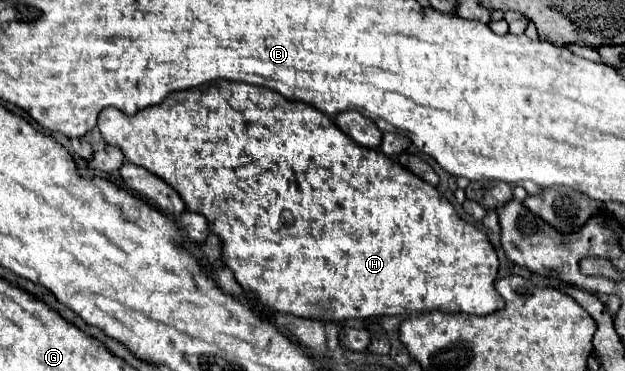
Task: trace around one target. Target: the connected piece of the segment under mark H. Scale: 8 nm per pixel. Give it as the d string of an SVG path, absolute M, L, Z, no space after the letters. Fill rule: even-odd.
M220 80L212 85L198 85L196 89L188 89L184 93L172 93L160 103L148 109L140 109L136 115L126 115L116 107L108 107L98 115L98 129L102 139L108 145L120 147L124 157L148 169L150 173L164 179L172 185L186 207L190 211L202 213L208 219L210 231L220 237L222 241L222 261L228 269L232 269L236 281L244 289L246 295L254 295L256 303L264 305L274 313L286 313L302 319L318 319L318 321L346 321L346 319L366 319L376 315L404 315L404 313L428 313L428 311L442 311L442 313L474 313L474 315L490 315L496 309L504 307L504 299L494 289L494 279L498 273L498 257L494 247L488 243L486 235L478 231L474 225L462 221L454 207L440 197L440 193L428 185L426 181L418 179L414 173L408 173L390 157L384 157L380 151L374 149L360 149L348 135L336 129L334 119L324 117L324 113L312 109L310 105L292 103L280 93L265 87L249 85L240 82ZM290 211L292 221L284 223L282 215Z

